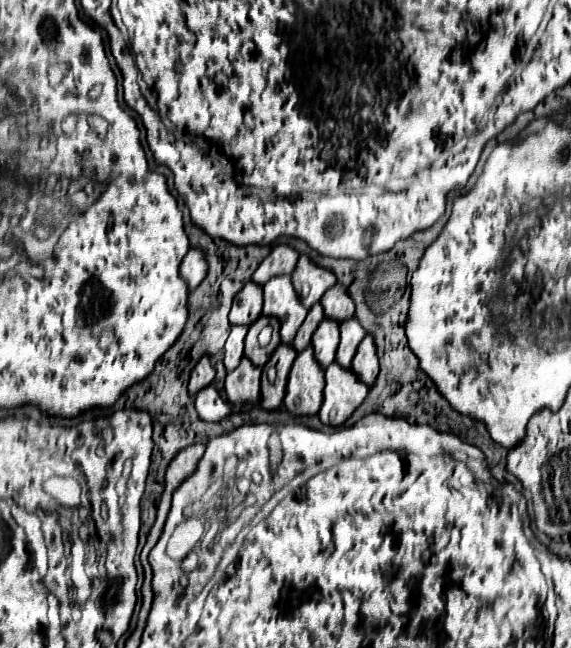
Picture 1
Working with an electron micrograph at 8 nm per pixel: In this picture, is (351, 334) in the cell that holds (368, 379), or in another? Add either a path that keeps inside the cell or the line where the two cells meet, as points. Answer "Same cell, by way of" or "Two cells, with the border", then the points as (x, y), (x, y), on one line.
Two cells, with the border (352, 368), (353, 358), (356, 356), (358, 347), (360, 346), (360, 343), (364, 340), (364, 337), (366, 337), (367, 334)

